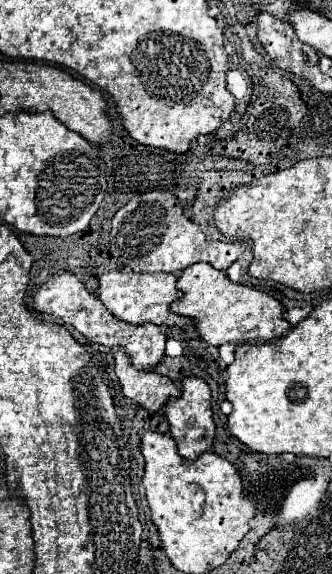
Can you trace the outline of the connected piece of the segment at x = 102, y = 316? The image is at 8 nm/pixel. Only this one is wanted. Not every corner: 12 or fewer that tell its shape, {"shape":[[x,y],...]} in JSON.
{"shape":[[71,273],[49,279],[33,307],[93,343],[123,347],[151,371],[165,355],[157,325],[111,315]]}

